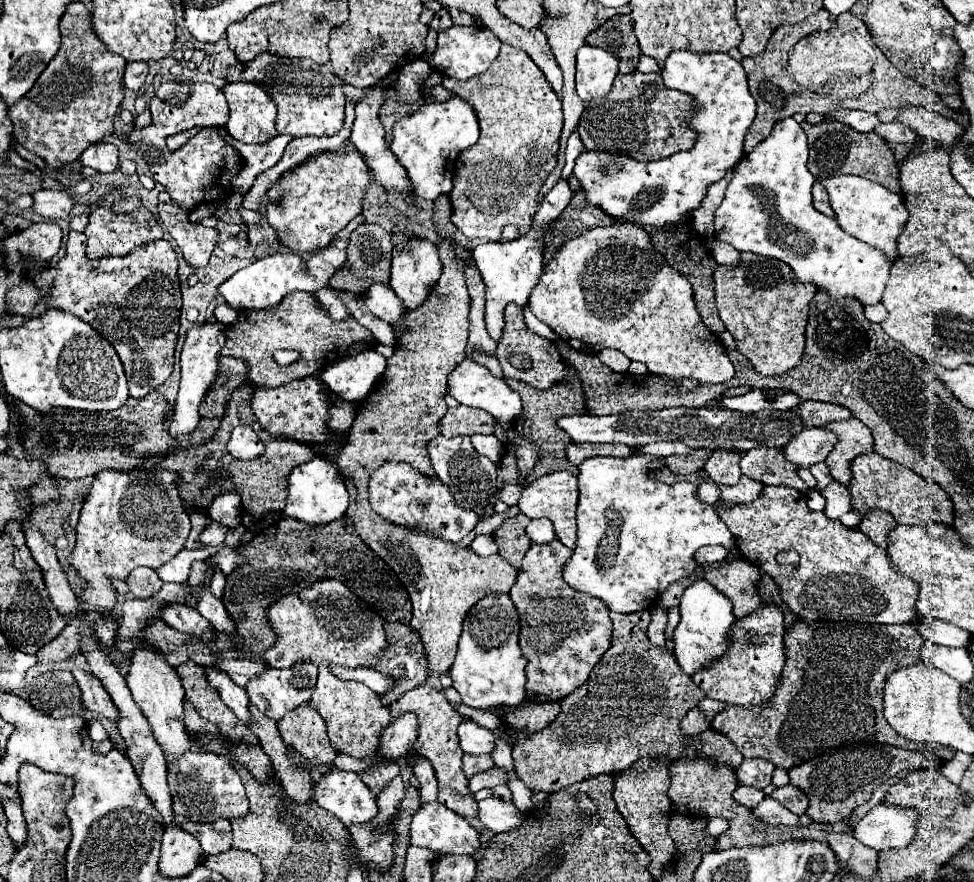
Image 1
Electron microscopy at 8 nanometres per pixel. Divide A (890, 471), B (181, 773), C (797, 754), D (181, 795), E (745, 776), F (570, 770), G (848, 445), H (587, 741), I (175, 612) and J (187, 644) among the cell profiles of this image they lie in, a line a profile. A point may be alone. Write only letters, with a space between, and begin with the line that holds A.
A
B D
C
E
F H
G
I
J

